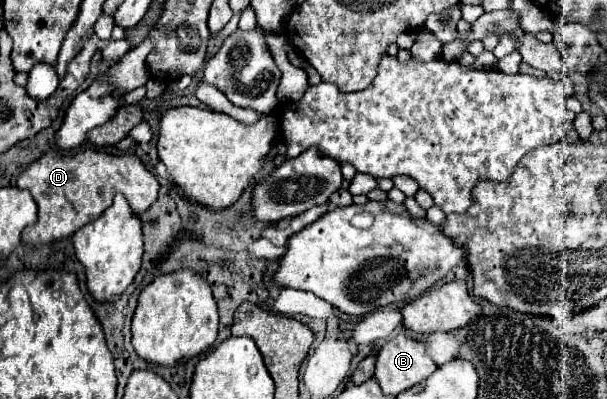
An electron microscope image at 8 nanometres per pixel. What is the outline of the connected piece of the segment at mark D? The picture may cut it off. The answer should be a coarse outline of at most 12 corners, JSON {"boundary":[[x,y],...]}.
{"boundary":[[44,153],[18,187],[26,243],[74,235],[118,191],[136,215],[160,183],[136,155]]}

